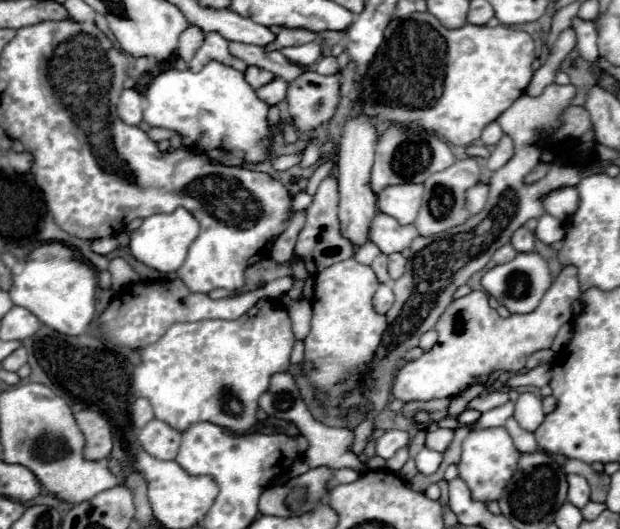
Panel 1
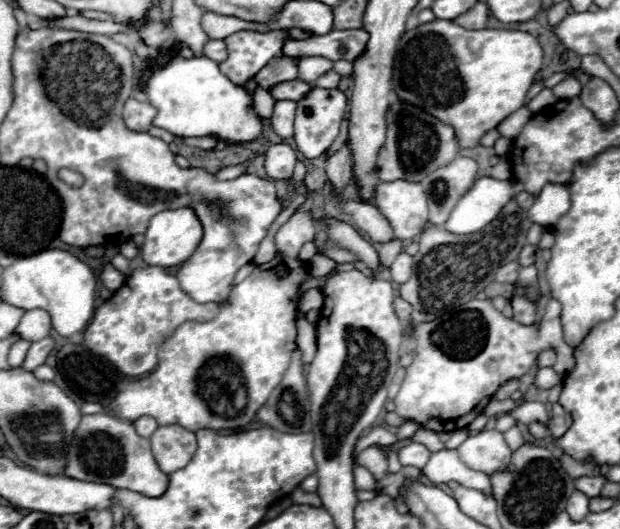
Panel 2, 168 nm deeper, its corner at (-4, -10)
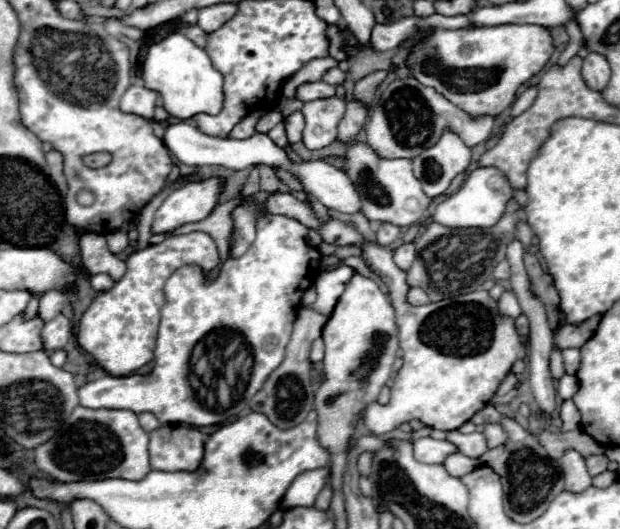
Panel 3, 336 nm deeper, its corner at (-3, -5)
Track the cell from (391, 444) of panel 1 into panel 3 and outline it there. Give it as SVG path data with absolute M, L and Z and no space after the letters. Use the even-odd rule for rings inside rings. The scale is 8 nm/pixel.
M435 438L415 440L415 458L425 464L443 464L445 458L453 452L459 452L459 448L447 440L435 440Z

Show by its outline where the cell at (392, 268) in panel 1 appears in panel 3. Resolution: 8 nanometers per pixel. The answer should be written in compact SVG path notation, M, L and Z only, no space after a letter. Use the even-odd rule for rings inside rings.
M401 244L399 248L395 248L393 256L395 256L395 264L401 270L407 270L415 260L415 246L413 244Z

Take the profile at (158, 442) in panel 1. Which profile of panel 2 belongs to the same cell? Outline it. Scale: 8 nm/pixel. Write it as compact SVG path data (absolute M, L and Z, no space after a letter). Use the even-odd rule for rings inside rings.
M180 425L158 427L150 437L152 455L164 473L182 469L196 451L196 437Z

